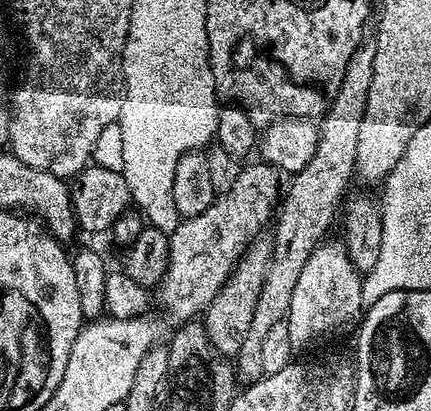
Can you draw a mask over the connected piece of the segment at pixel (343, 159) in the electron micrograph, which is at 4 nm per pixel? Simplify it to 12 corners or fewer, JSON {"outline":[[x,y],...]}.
{"outline":[[375,45],[354,52],[291,175],[237,379],[265,375],[262,344],[354,182]]}

